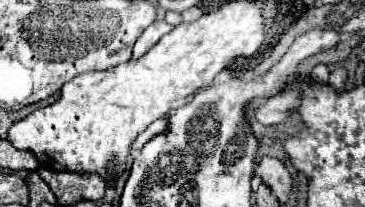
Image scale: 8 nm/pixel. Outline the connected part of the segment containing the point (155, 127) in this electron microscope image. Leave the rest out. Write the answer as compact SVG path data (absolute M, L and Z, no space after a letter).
M156 120L156 122L152 122L142 134L138 134L138 138L136 138L136 142L134 142L134 146L132 146L132 150L138 150L138 148L142 148L152 136L156 136L156 134L160 134L160 132L164 132L164 128L166 128L166 120Z

